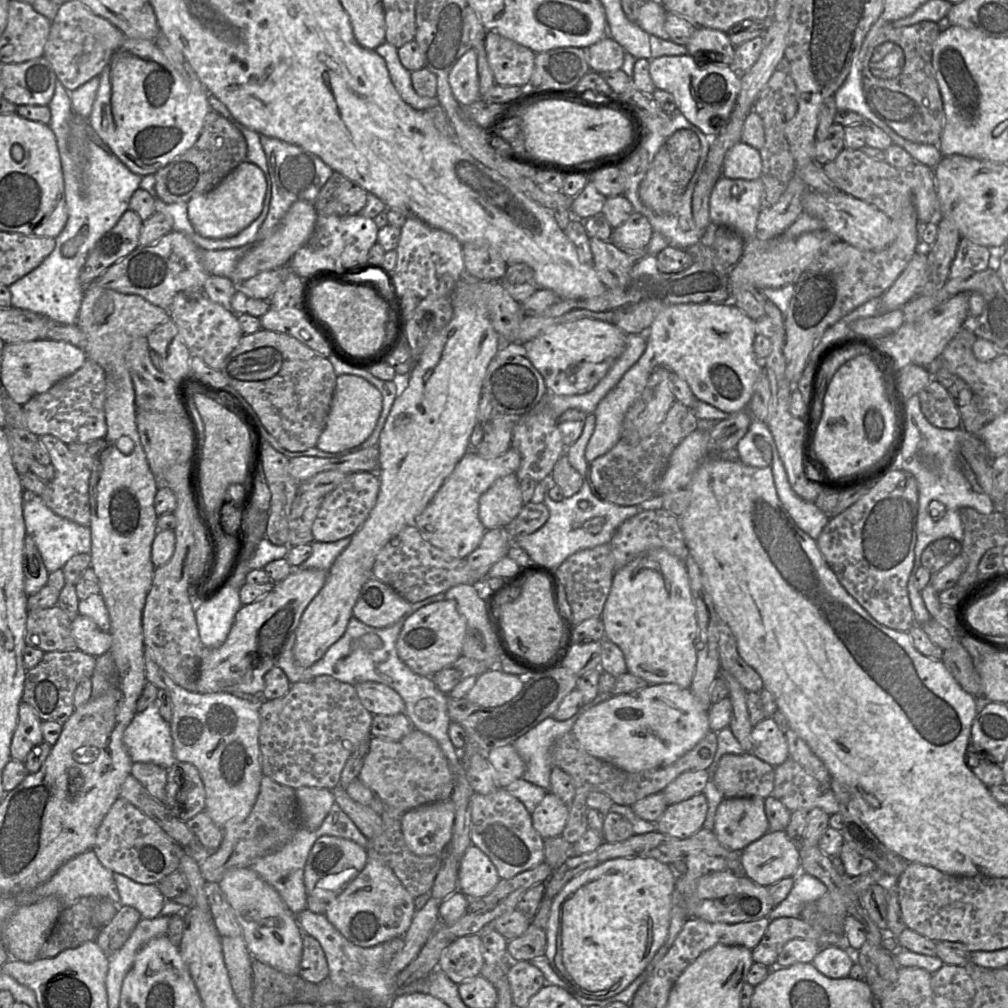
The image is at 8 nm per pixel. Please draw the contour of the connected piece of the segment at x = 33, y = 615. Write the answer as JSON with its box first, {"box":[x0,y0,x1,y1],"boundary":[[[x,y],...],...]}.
{"box":[25,605,75,652],"boundary":[[[57,605],[27,613],[25,644],[45,652],[75,651],[71,621]]]}

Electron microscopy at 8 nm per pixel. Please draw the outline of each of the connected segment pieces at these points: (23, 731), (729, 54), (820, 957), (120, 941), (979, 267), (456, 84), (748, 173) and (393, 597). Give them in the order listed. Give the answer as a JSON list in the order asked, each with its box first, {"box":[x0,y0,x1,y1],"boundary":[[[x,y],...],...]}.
[{"box":[11,701,43,762],"boundary":[[[22,701],[18,708],[17,725],[11,740],[11,759],[24,762],[29,751],[43,742],[41,720],[34,709]]]},{"box":[685,27,734,67],"boundary":[[[697,27],[685,47],[696,62],[698,56],[702,59],[702,57],[709,58],[710,55],[716,54],[716,62],[731,67],[733,65],[734,46],[726,32]]]},{"box":[811,946,855,979],"boundary":[[[822,946],[811,963],[823,975],[840,979],[849,977],[855,958],[853,952],[846,950],[845,947]]]},{"box":[96,905,141,955],"boundary":[[[120,905],[114,918],[98,933],[96,943],[107,955],[114,953],[127,941],[141,919],[134,907]]]},{"box":[948,237,993,280],"boundary":[[[962,237],[951,263],[948,279],[966,280],[973,274],[985,270],[993,250]]]},{"box":[448,49,480,105],"boundary":[[[475,49],[462,55],[451,69],[448,80],[453,96],[460,105],[472,104],[480,98]]]},{"box":[722,141,762,180],"boundary":[[[740,141],[725,154],[722,177],[729,179],[755,180],[760,178],[762,160],[759,150]]]},{"box":[353,577,411,628],"boundary":[[[371,577],[361,589],[353,616],[368,626],[384,628],[396,623],[411,604],[389,585]]]}]

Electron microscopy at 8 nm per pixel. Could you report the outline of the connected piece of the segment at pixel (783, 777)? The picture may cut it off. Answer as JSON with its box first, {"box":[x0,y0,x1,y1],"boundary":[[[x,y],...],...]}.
{"box":[772,758,839,815],"boundary":[[[791,758],[774,769],[772,796],[790,812],[800,810],[808,813],[820,808],[828,815],[839,812],[839,803],[829,788],[810,775]]]}

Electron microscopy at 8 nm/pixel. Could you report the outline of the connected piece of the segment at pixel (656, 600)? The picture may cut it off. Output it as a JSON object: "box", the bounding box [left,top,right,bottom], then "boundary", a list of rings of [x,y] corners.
{"box":[600,548,698,688],"boundary":[[[660,548],[650,550],[645,554],[638,556],[621,569],[615,571],[610,593],[607,597],[600,617],[603,621],[605,629],[604,639],[608,639],[620,647],[625,657],[627,672],[643,678],[650,685],[672,683],[677,684],[682,688],[690,688],[697,663],[698,625],[696,619],[696,609],[691,594],[690,580],[686,570],[685,562],[673,556],[668,551]]]}

